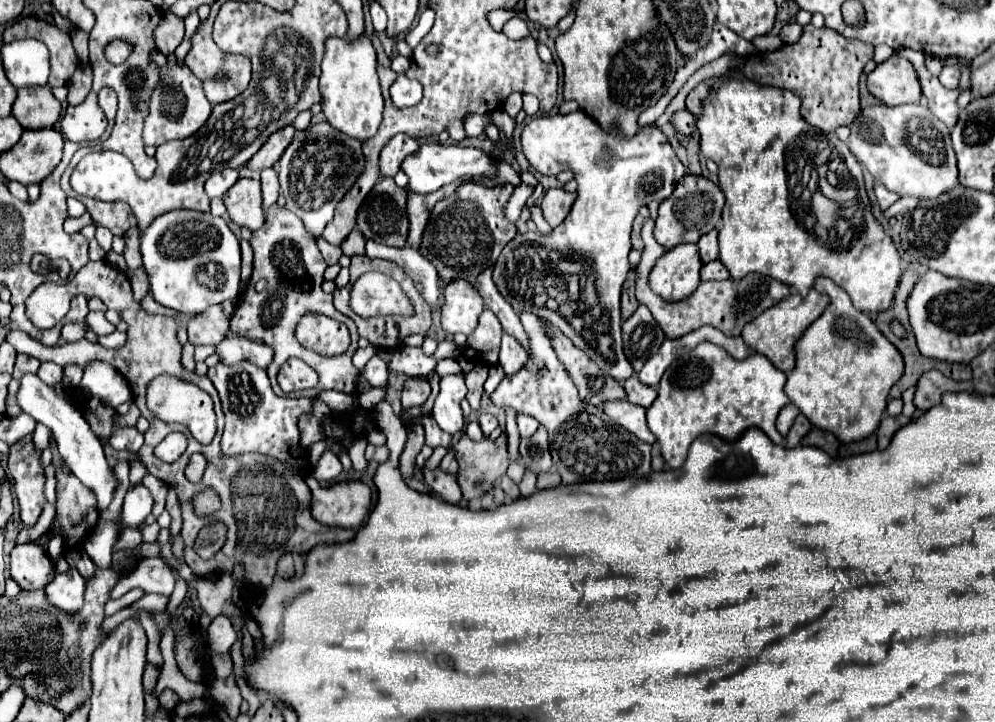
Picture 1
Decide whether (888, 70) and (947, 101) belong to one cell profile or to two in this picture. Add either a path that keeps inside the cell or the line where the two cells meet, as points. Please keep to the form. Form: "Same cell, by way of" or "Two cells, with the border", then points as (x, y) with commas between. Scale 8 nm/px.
Two cells, with the border (898, 54), (900, 56), (903, 56), (905, 59), (908, 59), (915, 66), (915, 69), (919, 74), (919, 81), (922, 87), (923, 99)

